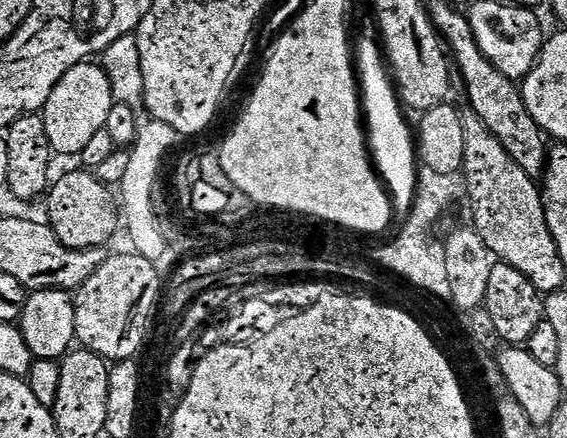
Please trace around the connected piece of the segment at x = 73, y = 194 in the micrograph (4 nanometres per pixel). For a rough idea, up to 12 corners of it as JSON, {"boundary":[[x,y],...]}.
{"boundary":[[78,169],[47,192],[47,222],[71,249],[105,247],[119,207]]}

